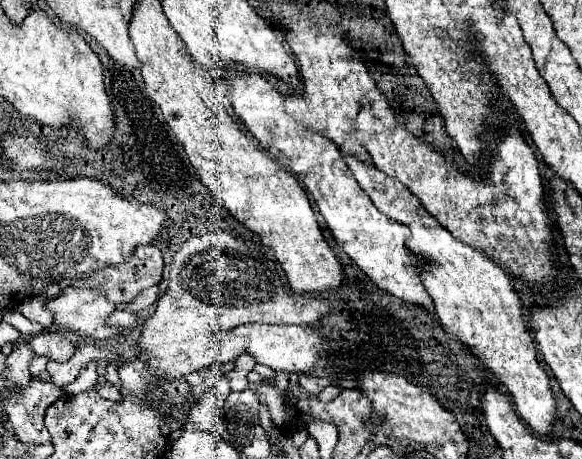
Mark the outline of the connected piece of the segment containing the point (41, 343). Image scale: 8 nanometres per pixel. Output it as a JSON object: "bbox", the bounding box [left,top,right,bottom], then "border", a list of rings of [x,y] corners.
{"bbox":[29,332,75,362],"border":[[[45,332],[33,336],[29,340],[29,346],[35,356],[45,356],[55,362],[67,362],[75,352],[75,346],[71,344],[71,336],[61,332]]]}

